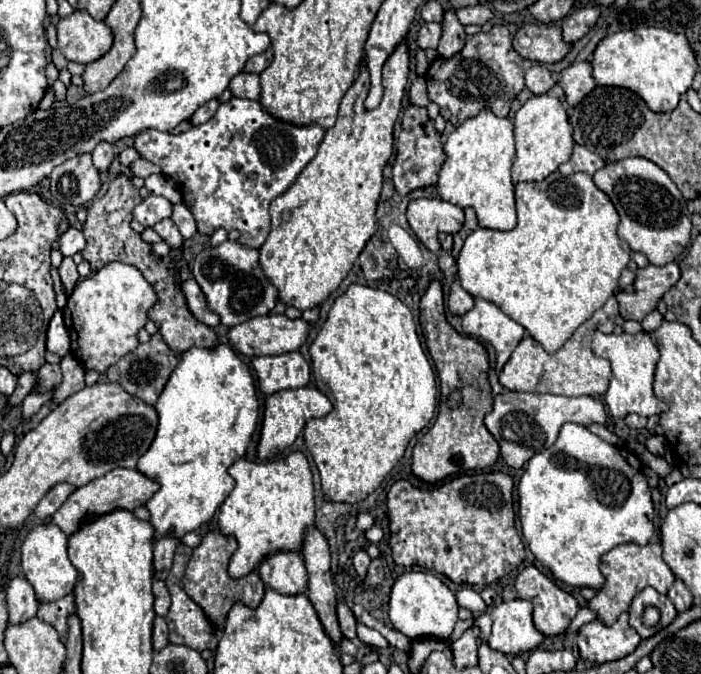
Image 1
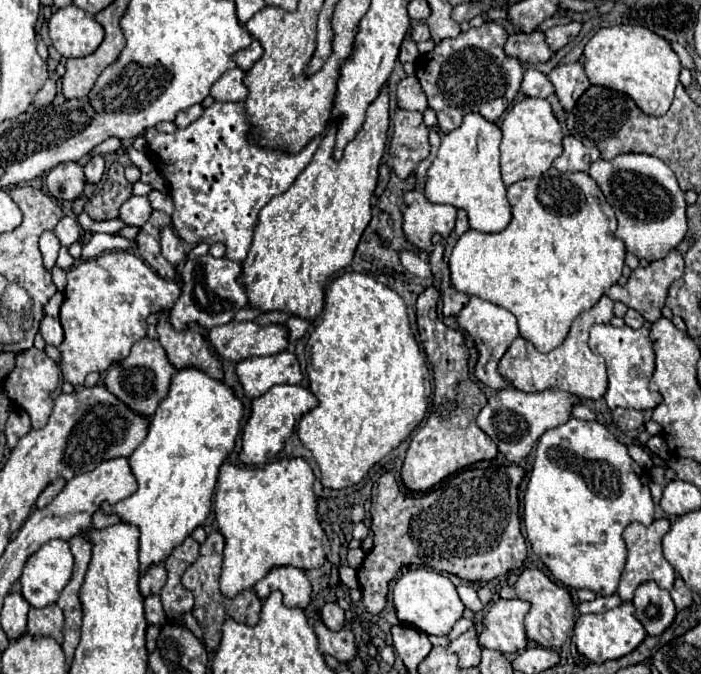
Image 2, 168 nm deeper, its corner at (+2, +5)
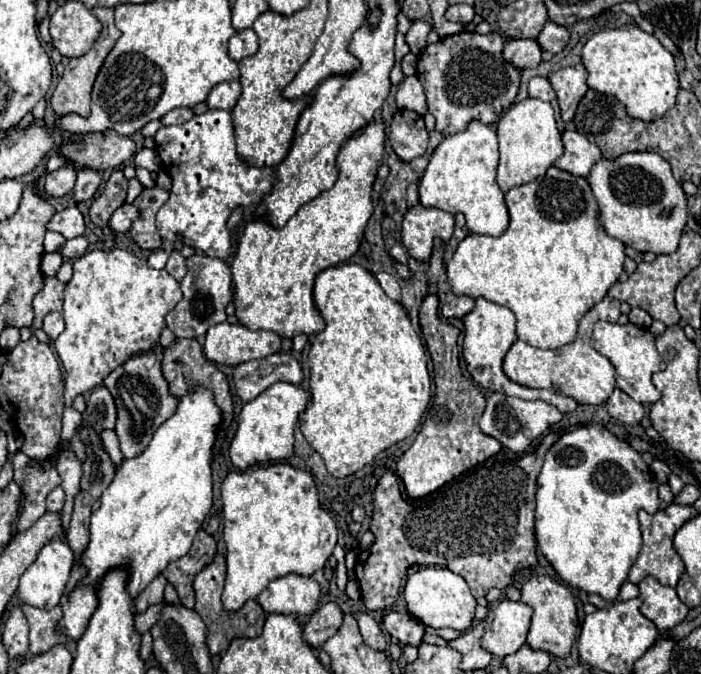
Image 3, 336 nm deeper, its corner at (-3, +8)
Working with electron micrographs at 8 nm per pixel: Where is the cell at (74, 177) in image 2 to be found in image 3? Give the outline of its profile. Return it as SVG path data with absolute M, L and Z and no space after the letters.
M61 167L53 173L47 173L45 177L45 193L49 197L63 197L67 193L73 191L73 183L75 183L77 173L71 167Z

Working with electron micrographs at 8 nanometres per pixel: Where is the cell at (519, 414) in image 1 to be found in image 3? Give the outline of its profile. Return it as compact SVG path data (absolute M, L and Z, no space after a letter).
M501 393L487 395L487 409L479 419L479 427L483 433L495 437L501 445L509 447L515 453L523 453L527 443L549 429L549 425L561 421L561 411L545 401L525 401L517 397L507 397Z

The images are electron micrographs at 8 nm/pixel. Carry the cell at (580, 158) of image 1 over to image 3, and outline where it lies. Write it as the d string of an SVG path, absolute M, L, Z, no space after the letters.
M565 131L563 133L563 145L565 145L565 153L553 165L571 173L571 175L587 177L593 163L597 163L601 159L599 147L595 143L587 141L577 131Z

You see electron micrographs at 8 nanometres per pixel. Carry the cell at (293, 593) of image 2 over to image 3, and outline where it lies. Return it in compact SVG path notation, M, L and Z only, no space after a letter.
M287 575L269 583L269 587L257 597L257 603L265 613L283 615L311 615L319 607L319 583L311 577Z

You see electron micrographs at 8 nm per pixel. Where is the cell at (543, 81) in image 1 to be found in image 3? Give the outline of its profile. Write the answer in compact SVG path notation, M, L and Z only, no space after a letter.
M533 77L529 81L529 97L551 103L551 101L555 101L555 91L553 91L551 83L545 77Z

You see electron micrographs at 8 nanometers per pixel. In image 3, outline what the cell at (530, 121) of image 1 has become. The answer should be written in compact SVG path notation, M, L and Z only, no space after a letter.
M525 99L509 107L509 111L497 121L497 139L499 139L499 165L497 165L497 183L503 193L523 183L529 183L553 165L555 159L563 155L561 135L557 131L555 115L551 103L541 99Z

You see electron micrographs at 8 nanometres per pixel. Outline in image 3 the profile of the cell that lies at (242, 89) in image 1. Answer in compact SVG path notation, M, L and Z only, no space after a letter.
M227 81L227 83L219 83L217 87L213 87L205 103L207 103L209 109L231 111L235 107L239 95L241 95L239 81Z

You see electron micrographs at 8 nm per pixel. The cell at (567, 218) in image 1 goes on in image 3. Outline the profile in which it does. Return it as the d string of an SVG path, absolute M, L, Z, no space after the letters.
M551 167L545 177L513 187L505 193L509 227L501 237L467 235L447 263L447 281L455 295L483 297L509 307L517 317L517 337L539 349L557 349L575 341L577 323L623 273L625 245L609 237L599 221L599 207L587 179Z

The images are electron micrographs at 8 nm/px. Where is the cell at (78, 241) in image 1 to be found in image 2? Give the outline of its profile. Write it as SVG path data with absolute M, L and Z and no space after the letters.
M64 216L58 222L56 230L54 230L54 234L58 236L62 246L72 246L74 242L78 242L80 240L80 232L82 232L82 228L80 228L80 224L78 224L78 220L74 216Z

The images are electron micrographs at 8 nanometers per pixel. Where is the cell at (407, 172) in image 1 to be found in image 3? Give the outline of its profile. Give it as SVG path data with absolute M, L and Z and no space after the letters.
M397 111L389 127L389 141L393 151L403 161L421 157L427 149L427 131L423 117L413 111Z

